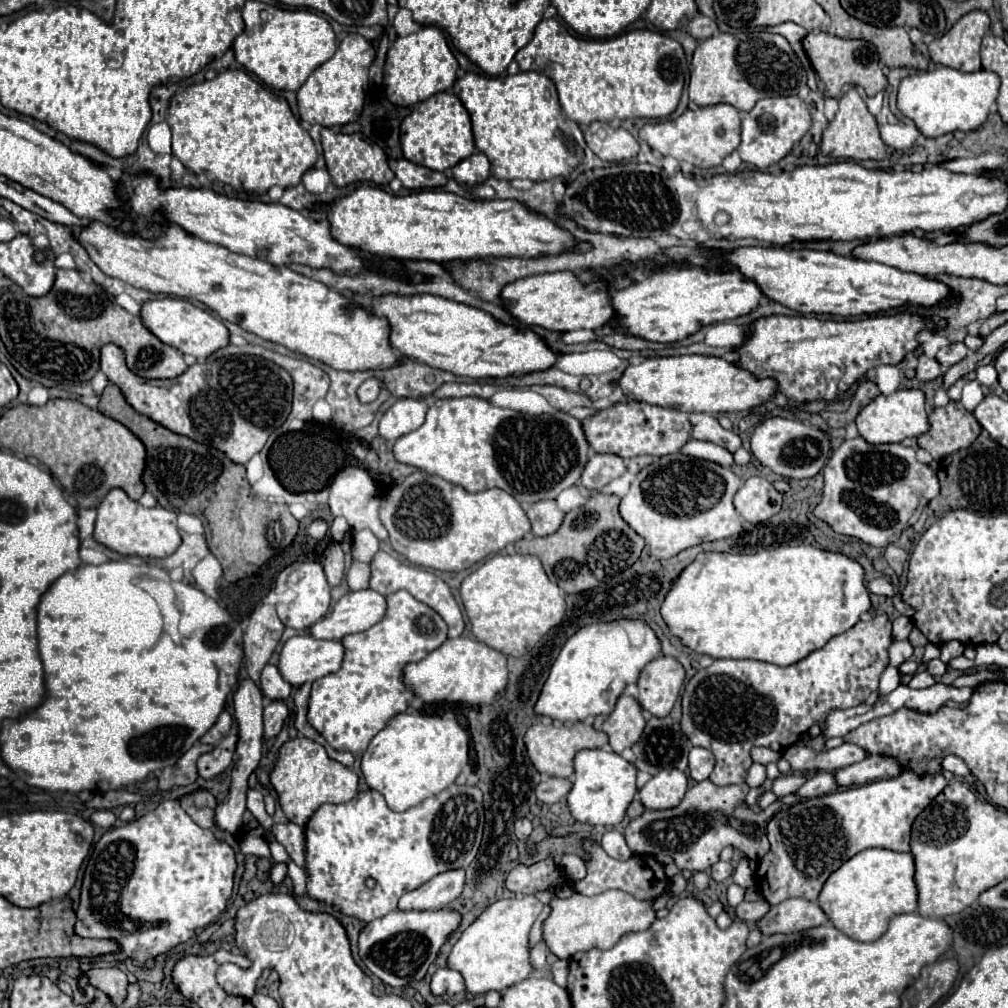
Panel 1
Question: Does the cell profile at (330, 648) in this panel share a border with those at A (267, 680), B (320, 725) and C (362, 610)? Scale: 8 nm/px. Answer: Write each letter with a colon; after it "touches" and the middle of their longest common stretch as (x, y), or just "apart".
A: touches (284, 677)
B: touches (341, 664)
C: touches (322, 638)

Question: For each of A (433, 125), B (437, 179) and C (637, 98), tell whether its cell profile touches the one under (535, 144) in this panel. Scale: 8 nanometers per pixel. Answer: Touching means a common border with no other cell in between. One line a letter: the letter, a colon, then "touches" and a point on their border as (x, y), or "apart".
A: touches (469, 117)
B: apart
C: touches (557, 94)

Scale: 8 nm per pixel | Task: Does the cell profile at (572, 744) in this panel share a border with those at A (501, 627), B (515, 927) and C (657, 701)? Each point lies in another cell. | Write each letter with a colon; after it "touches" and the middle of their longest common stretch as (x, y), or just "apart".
A: apart
B: apart
C: apart

